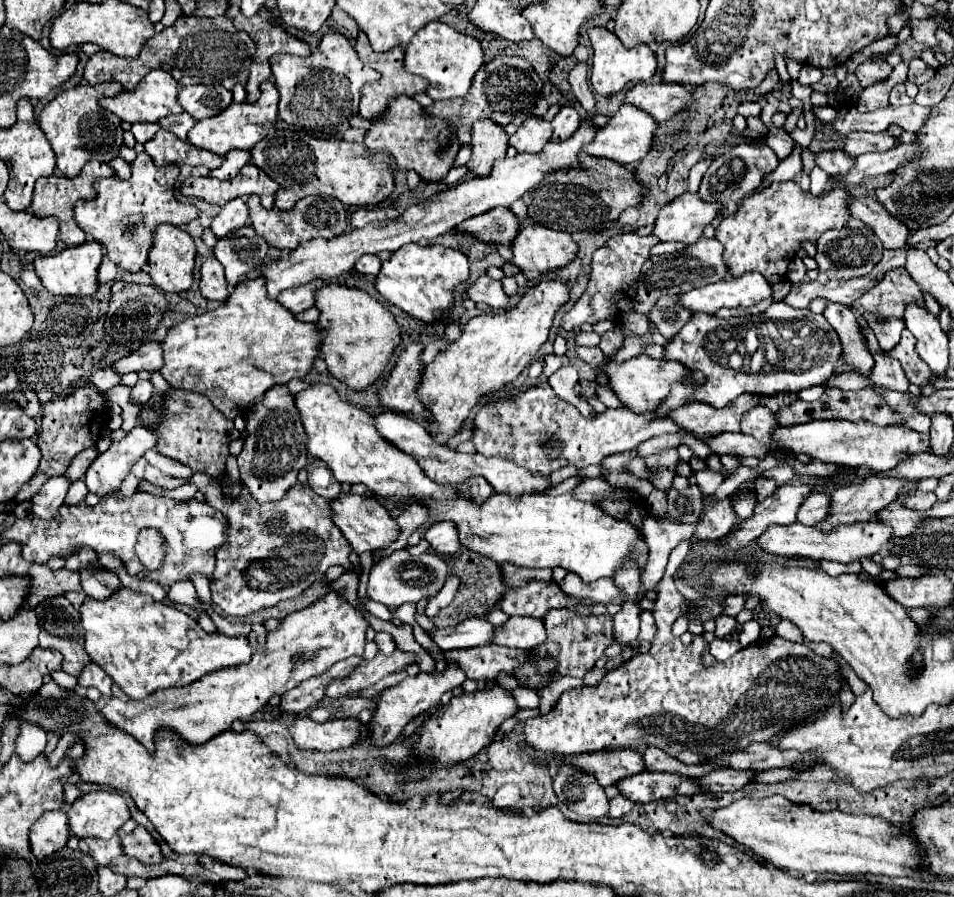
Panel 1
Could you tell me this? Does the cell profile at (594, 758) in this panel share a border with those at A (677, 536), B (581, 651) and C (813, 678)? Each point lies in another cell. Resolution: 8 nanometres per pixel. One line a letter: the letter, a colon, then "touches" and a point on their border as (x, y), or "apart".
A: apart
B: apart
C: touches (600, 750)

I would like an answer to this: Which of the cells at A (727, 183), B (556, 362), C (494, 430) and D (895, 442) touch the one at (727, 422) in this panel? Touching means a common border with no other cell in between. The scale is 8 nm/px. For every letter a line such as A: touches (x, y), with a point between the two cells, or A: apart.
A: apart
B: apart
C: touches (674, 422)
D: apart

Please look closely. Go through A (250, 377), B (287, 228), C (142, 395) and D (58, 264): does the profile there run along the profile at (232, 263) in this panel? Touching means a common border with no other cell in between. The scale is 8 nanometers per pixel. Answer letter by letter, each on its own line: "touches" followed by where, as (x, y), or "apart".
A: touches (245, 278)
B: touches (260, 235)
C: apart
D: apart

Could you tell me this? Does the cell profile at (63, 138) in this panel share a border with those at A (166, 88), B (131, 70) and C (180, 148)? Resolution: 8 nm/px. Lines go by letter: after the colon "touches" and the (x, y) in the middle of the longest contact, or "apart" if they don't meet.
A: touches (109, 110)
B: touches (105, 81)
C: apart

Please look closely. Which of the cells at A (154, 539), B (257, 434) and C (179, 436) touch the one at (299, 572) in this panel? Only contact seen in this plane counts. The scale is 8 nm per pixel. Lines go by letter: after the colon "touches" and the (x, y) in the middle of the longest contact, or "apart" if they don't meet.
A: apart
B: touches (267, 502)
C: touches (209, 474)

